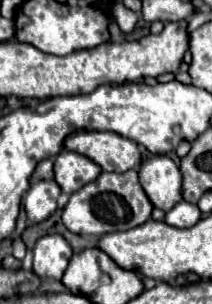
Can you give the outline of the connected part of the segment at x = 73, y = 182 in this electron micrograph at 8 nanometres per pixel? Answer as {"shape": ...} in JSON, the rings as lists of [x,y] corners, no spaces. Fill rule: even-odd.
{"shape":[[[62,150],[54,160],[54,180],[66,194],[72,194],[84,184],[96,180],[100,172],[102,168],[98,164],[76,152]]]}

